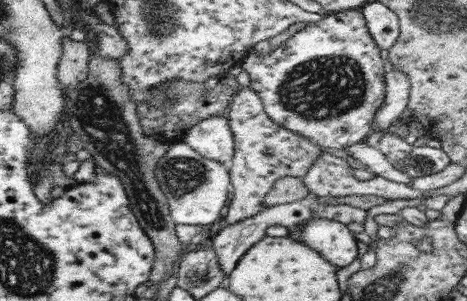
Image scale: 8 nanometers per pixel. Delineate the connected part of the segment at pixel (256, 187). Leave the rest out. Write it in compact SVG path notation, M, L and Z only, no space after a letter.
M249 87L237 89L226 115L236 144L230 169L233 195L224 216L227 224L232 225L266 210L265 198L275 182L284 175L306 177L323 151L308 137L276 124L267 113L261 96Z

